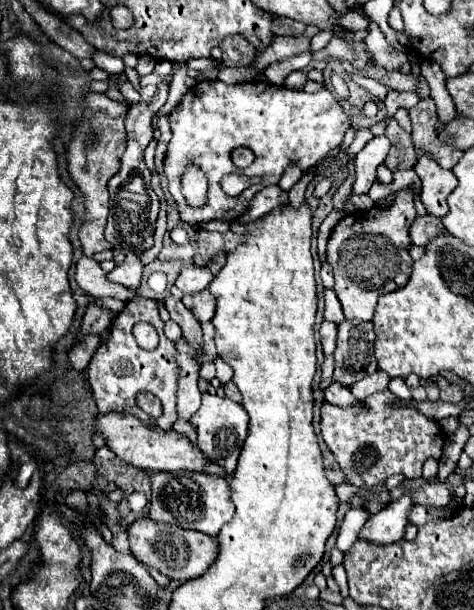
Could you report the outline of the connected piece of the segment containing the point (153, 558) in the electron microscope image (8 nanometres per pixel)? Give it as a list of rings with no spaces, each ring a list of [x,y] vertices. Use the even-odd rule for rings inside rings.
[[[150,518],[134,520],[128,526],[128,542],[130,542],[132,554],[140,562],[144,562],[148,566],[154,566],[164,576],[168,576],[172,580],[180,580],[180,582],[202,576],[216,562],[216,556],[220,552],[218,540],[204,534],[204,532],[182,530],[182,528],[172,526],[172,524],[158,524]]]

